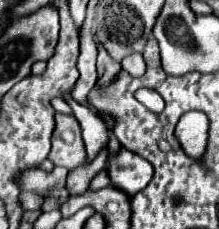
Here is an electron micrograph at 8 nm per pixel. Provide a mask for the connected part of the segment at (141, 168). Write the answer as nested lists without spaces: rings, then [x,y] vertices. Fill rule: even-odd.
[[[120,149],[120,153],[112,157],[108,165],[110,185],[124,191],[128,197],[142,191],[150,183],[152,173],[152,165],[128,149]]]

